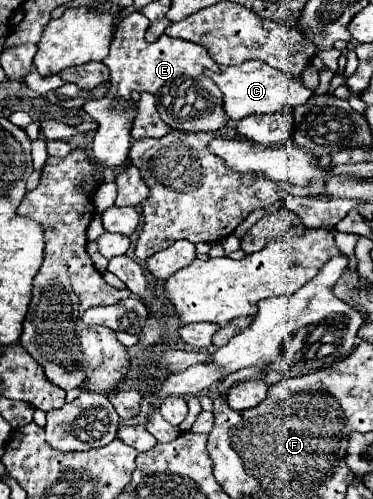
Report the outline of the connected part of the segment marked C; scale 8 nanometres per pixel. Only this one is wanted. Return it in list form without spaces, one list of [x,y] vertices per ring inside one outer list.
[[[248,60],[240,66],[228,66],[222,68],[222,72],[208,72],[208,78],[214,80],[214,84],[224,94],[224,110],[230,116],[230,120],[238,122],[250,114],[274,114],[280,110],[294,110],[300,104],[306,104],[312,96],[312,90],[304,86],[304,82],[296,76],[288,76],[286,72],[280,72],[278,68],[272,68],[258,60]]]

